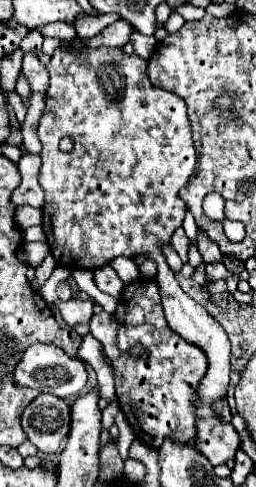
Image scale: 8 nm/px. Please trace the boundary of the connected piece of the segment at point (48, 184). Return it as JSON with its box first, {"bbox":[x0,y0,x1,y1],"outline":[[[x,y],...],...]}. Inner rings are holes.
{"bbox":[37,47,239,465],"outline":[[[99,47],[99,49],[83,49],[81,53],[69,53],[65,49],[57,49],[51,57],[51,61],[47,63],[47,73],[49,73],[49,89],[47,89],[47,99],[45,99],[45,111],[39,119],[39,125],[37,125],[37,137],[43,145],[41,149],[41,171],[39,171],[39,183],[45,191],[45,207],[43,207],[43,229],[45,229],[45,235],[47,235],[47,241],[49,241],[49,247],[51,247],[51,253],[53,257],[57,259],[57,263],[61,267],[67,267],[67,269],[97,269],[97,267],[103,267],[107,265],[109,261],[113,261],[115,257],[129,257],[133,259],[135,255],[145,255],[147,259],[155,261],[157,263],[157,285],[159,285],[159,291],[161,291],[161,303],[163,303],[163,309],[165,309],[165,319],[169,323],[169,327],[173,331],[177,331],[183,339],[187,339],[189,343],[201,347],[209,359],[209,371],[205,375],[205,379],[201,381],[199,385],[199,405],[197,407],[197,449],[209,459],[211,465],[223,465],[227,459],[233,459],[235,453],[237,453],[237,447],[239,447],[239,435],[237,431],[233,429],[233,425],[229,423],[221,423],[215,413],[211,411],[211,403],[215,399],[221,399],[225,393],[227,393],[227,385],[229,385],[229,339],[227,339],[227,333],[223,331],[223,327],[217,323],[217,319],[213,319],[205,307],[201,307],[199,303],[195,303],[189,295],[183,293],[183,289],[179,287],[177,279],[175,279],[175,273],[171,271],[171,267],[165,263],[165,255],[161,251],[161,245],[163,243],[169,243],[171,241],[171,235],[177,227],[181,227],[183,223],[183,217],[185,217],[185,201],[179,197],[179,189],[189,181],[189,177],[193,175],[195,171],[195,163],[197,163],[197,155],[195,155],[195,147],[193,147],[193,139],[191,139],[191,123],[187,119],[187,107],[183,103],[181,97],[169,93],[169,91],[161,91],[157,87],[153,87],[147,79],[147,61],[143,61],[141,57],[137,57],[135,53],[133,55],[125,55],[121,49],[109,49],[109,47]],[[63,137],[71,137],[73,143],[75,143],[75,149],[65,153],[65,151],[59,151],[59,141]]]}

